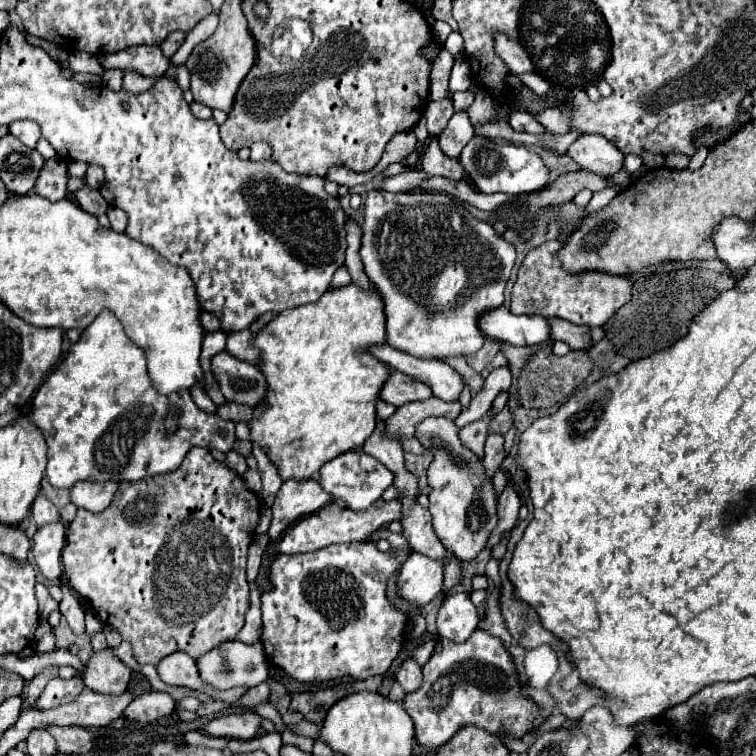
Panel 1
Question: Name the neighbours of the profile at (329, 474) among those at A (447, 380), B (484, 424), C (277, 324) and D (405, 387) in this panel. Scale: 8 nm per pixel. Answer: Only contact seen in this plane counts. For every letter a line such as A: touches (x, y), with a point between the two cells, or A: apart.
A: apart
B: apart
C: touches (334, 457)
D: apart

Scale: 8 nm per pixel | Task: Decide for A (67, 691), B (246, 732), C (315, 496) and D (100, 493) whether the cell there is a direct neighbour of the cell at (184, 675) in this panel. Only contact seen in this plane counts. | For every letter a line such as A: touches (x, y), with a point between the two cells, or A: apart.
A: apart
B: apart
C: apart
D: apart

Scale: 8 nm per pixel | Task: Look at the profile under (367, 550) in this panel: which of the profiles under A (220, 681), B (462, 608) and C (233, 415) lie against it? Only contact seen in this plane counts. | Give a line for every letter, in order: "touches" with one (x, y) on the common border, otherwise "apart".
A: touches (265, 653)
B: apart
C: apart

